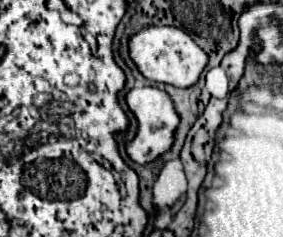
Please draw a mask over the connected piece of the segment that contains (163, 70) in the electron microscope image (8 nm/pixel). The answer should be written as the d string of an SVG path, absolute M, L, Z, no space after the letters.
M144 27L134 33L128 41L130 59L136 63L138 71L154 83L170 83L174 87L190 87L198 81L204 65L208 63L206 53L182 31L176 27Z

